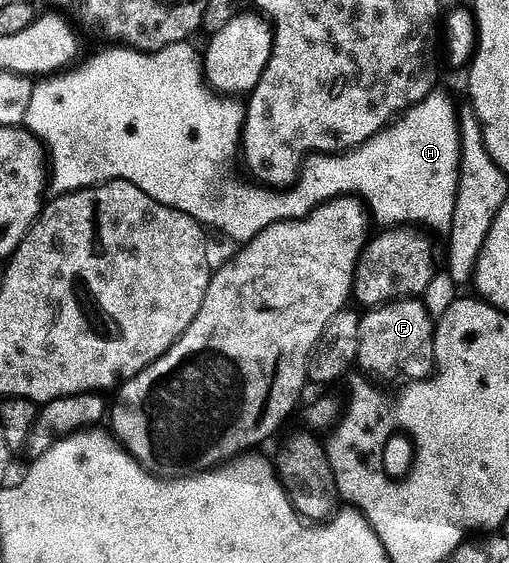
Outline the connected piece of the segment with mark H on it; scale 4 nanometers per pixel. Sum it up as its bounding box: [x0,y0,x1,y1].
[24,41,460,244]

